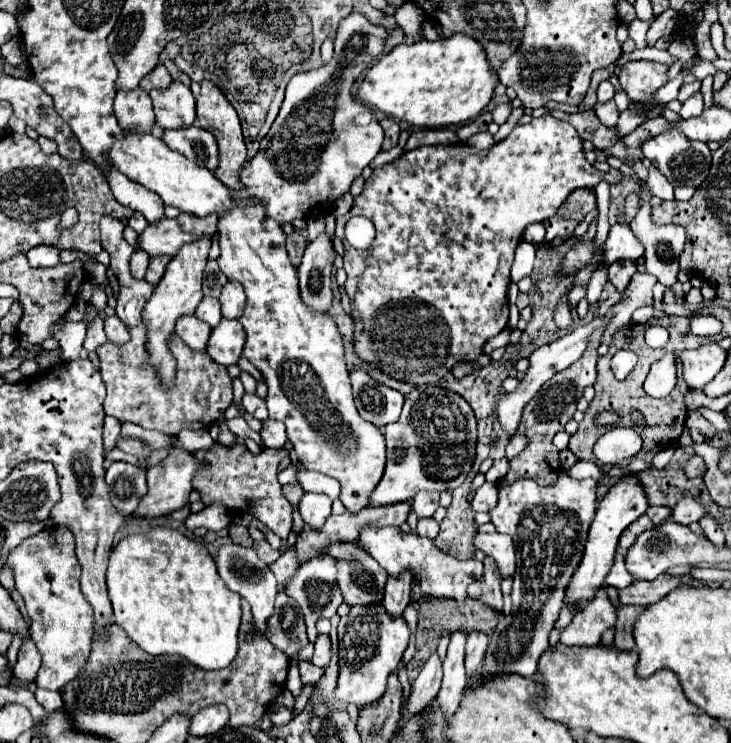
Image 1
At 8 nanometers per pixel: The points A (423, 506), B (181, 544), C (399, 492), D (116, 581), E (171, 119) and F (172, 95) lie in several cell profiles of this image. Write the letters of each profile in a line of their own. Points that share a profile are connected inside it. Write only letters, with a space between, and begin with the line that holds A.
A
B D
C
E F

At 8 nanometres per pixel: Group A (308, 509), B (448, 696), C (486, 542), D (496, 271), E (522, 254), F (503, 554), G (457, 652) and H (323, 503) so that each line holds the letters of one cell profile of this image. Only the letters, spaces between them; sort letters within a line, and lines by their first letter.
A H
B G
C F
D
E

